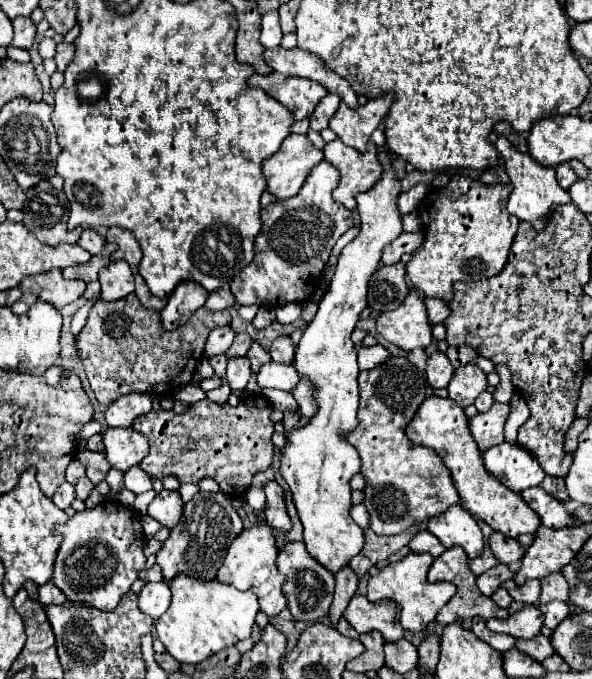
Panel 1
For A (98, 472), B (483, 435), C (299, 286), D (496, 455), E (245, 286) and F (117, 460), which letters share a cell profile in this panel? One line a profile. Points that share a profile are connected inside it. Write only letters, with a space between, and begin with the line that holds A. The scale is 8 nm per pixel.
A
B
C E
D
F

